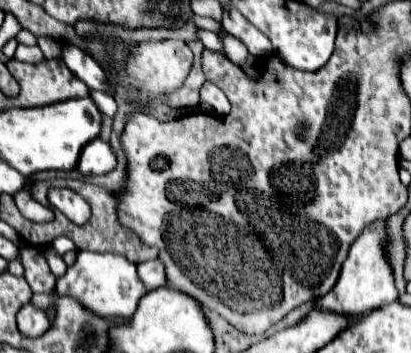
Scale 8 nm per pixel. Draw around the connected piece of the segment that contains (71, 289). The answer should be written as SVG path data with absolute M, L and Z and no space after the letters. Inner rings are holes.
M80 251L76 263L68 267L68 271L56 281L56 295L72 297L78 303L82 303L82 307L86 307L90 313L104 317L108 321L116 317L124 317L124 319L132 317L138 307L138 299L144 293L146 289L136 275L136 265L126 261L122 255L114 255L114 253Z

